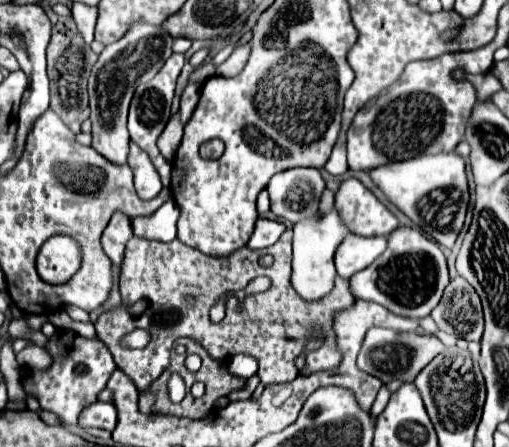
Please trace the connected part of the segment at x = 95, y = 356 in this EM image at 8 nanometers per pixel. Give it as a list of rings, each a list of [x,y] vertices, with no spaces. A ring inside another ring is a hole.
[[[59,330],[51,340],[49,340],[49,346],[47,346],[47,352],[53,356],[53,366],[43,372],[43,374],[27,374],[25,380],[23,380],[23,386],[29,394],[33,394],[41,408],[43,410],[49,410],[49,412],[55,412],[61,420],[63,426],[79,426],[79,414],[89,406],[89,404],[95,404],[99,398],[97,394],[101,390],[107,388],[107,382],[109,378],[113,376],[115,372],[115,362],[109,354],[109,350],[105,346],[101,346],[101,342],[95,338],[95,340],[87,340],[81,336],[81,340],[77,340],[77,334],[73,330]]]

